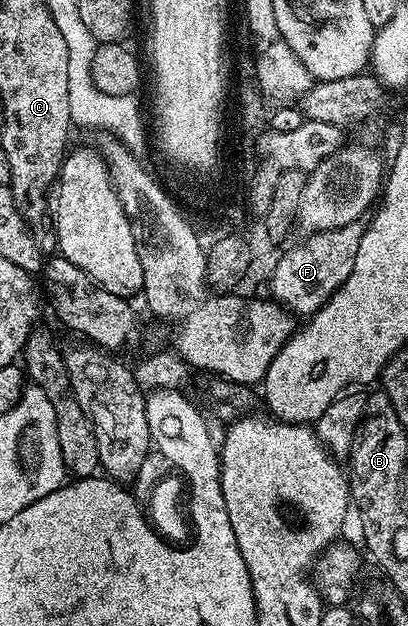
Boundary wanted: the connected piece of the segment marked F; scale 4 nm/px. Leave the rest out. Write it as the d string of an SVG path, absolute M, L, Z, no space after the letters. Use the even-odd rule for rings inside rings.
M349 224L331 232L316 232L307 235L303 244L296 245L287 256L279 258L278 265L274 268L274 277L270 280L271 293L269 292L269 295L295 315L314 315L326 304L327 300L332 298L332 294L336 294L340 290L342 283L352 274L352 266L356 262L362 233L363 229L358 224Z

